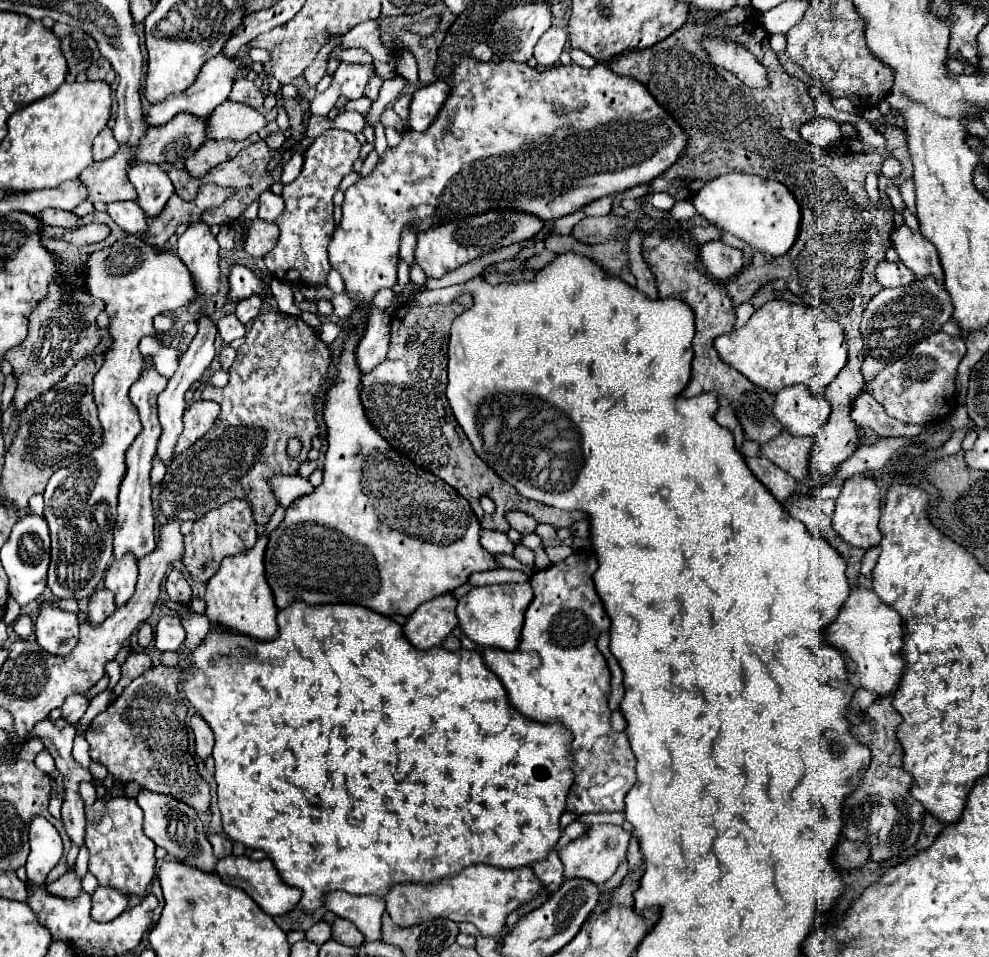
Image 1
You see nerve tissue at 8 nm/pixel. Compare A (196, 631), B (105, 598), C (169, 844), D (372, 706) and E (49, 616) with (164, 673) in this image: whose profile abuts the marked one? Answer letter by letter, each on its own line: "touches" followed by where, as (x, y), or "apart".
A: apart
B: apart
C: touches (172, 796)
D: touches (181, 689)
E: apart

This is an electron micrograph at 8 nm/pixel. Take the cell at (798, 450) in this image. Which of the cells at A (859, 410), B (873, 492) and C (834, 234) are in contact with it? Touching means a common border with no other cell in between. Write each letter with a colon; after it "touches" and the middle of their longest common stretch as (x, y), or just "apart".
A: apart
B: apart
C: touches (809, 457)

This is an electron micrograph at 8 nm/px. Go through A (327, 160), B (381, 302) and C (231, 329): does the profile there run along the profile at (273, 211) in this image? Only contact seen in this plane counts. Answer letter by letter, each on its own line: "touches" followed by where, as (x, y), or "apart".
A: touches (283, 207)
B: apart
C: apart

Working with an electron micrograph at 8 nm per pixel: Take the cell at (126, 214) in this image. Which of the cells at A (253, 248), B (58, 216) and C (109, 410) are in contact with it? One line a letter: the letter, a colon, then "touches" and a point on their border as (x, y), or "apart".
A: apart
B: apart
C: touches (134, 236)

